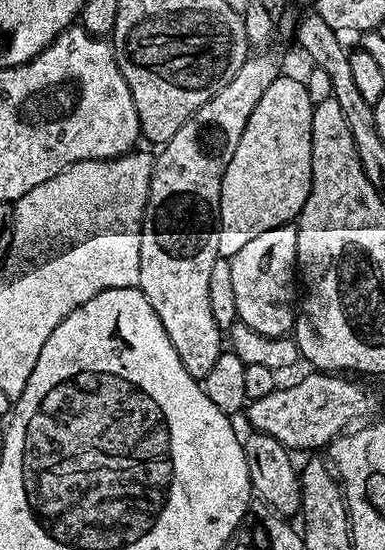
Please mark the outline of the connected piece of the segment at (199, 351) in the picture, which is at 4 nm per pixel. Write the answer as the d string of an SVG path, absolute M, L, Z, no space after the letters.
M268 53L253 54L234 78L206 105L202 105L170 137L170 141L159 148L152 165L152 180L148 190L148 200L144 210L144 219L140 222L140 292L150 301L154 313L158 313L158 321L162 321L162 329L166 329L166 337L170 337L170 345L178 353L186 373L197 381L202 381L214 361L218 361L222 350L220 335L222 328L214 321L214 313L210 313L210 268L214 261L221 258L218 253L218 233L220 232L220 198L222 197L222 177L226 173L226 165L230 165L230 157L234 157L234 149L238 149L238 141L242 141L242 133L246 129L246 121L250 121L250 113L254 113L254 105L258 105L258 97L270 89L270 85L281 74L282 68L271 59Z

